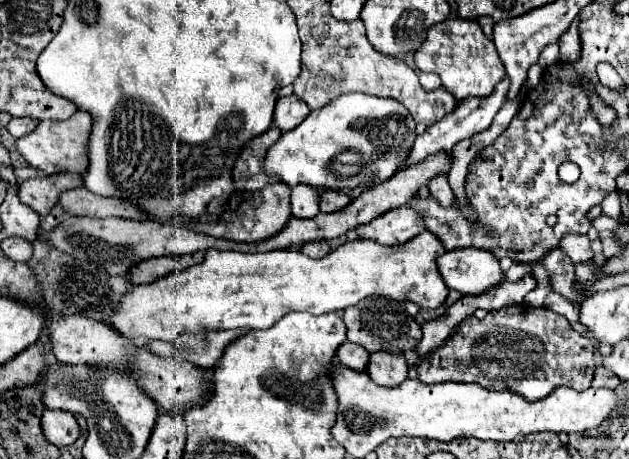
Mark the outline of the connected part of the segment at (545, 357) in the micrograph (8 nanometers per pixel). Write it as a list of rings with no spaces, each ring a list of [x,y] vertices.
[[[527,303],[503,307],[501,311],[489,311],[485,319],[477,319],[475,315],[465,317],[459,327],[455,327],[453,335],[437,347],[437,351],[429,353],[425,359],[419,361],[419,381],[421,383],[445,383],[445,381],[469,381],[479,383],[481,387],[489,389],[509,389],[513,383],[513,391],[527,399],[541,399],[553,389],[565,385],[573,387],[575,391],[585,391],[591,387],[593,371],[595,371],[595,357],[593,357],[593,343],[589,337],[573,331],[571,323],[545,307],[531,307]]]

